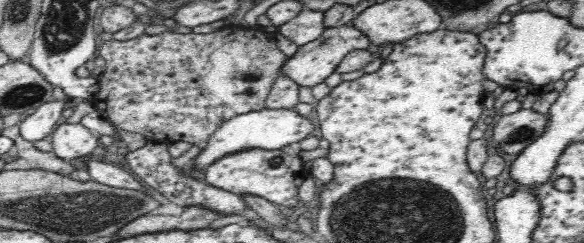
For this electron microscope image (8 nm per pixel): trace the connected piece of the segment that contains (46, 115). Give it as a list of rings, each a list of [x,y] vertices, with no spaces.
[[[51,100],[42,103],[36,112],[29,117],[22,118],[19,124],[20,135],[26,140],[34,143],[46,139],[55,127],[62,123],[62,112],[67,109],[72,100]]]

